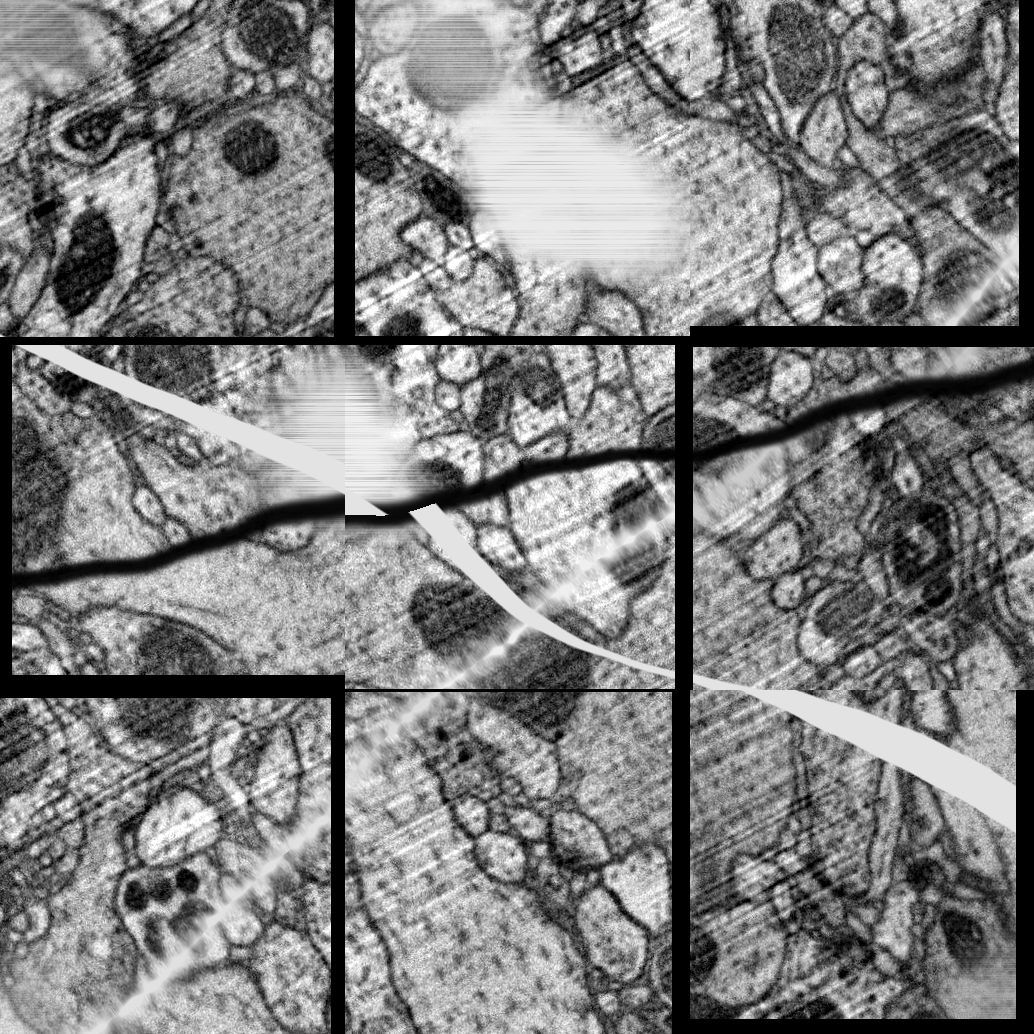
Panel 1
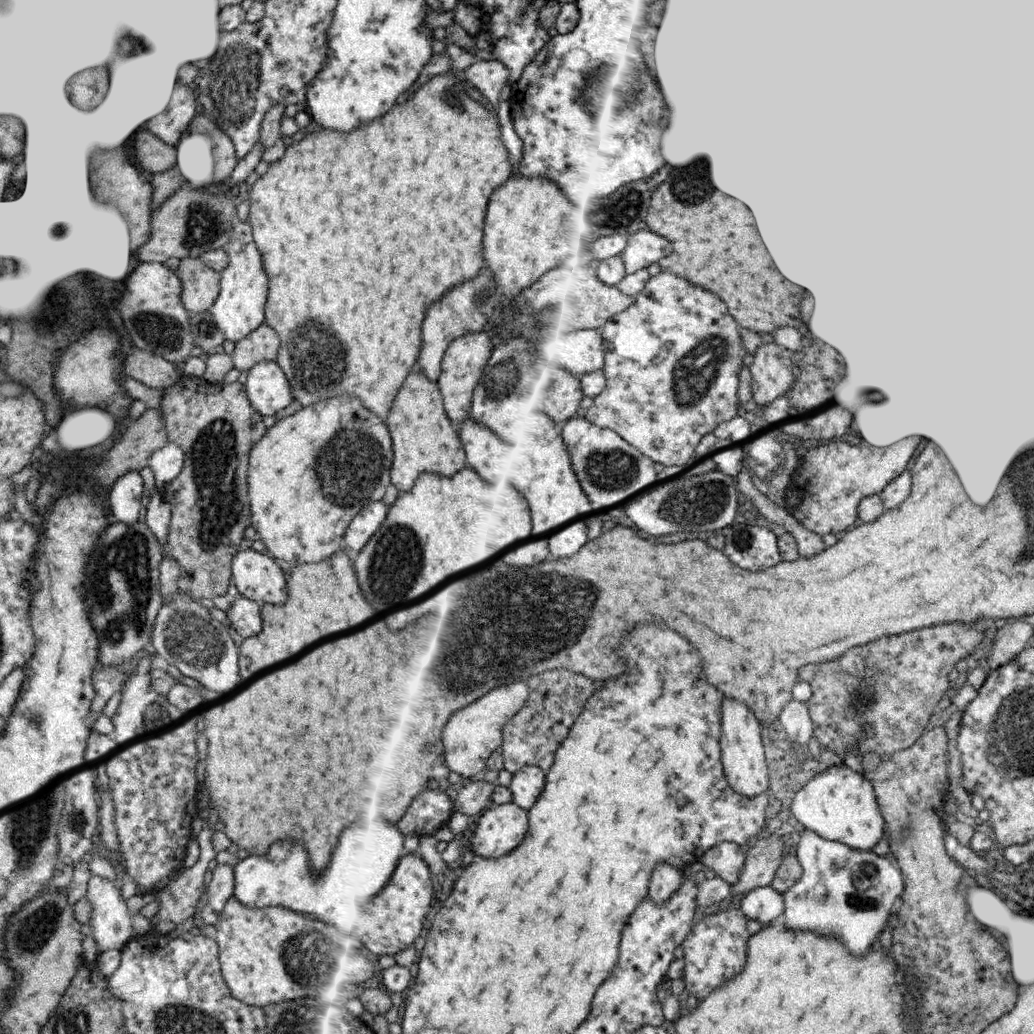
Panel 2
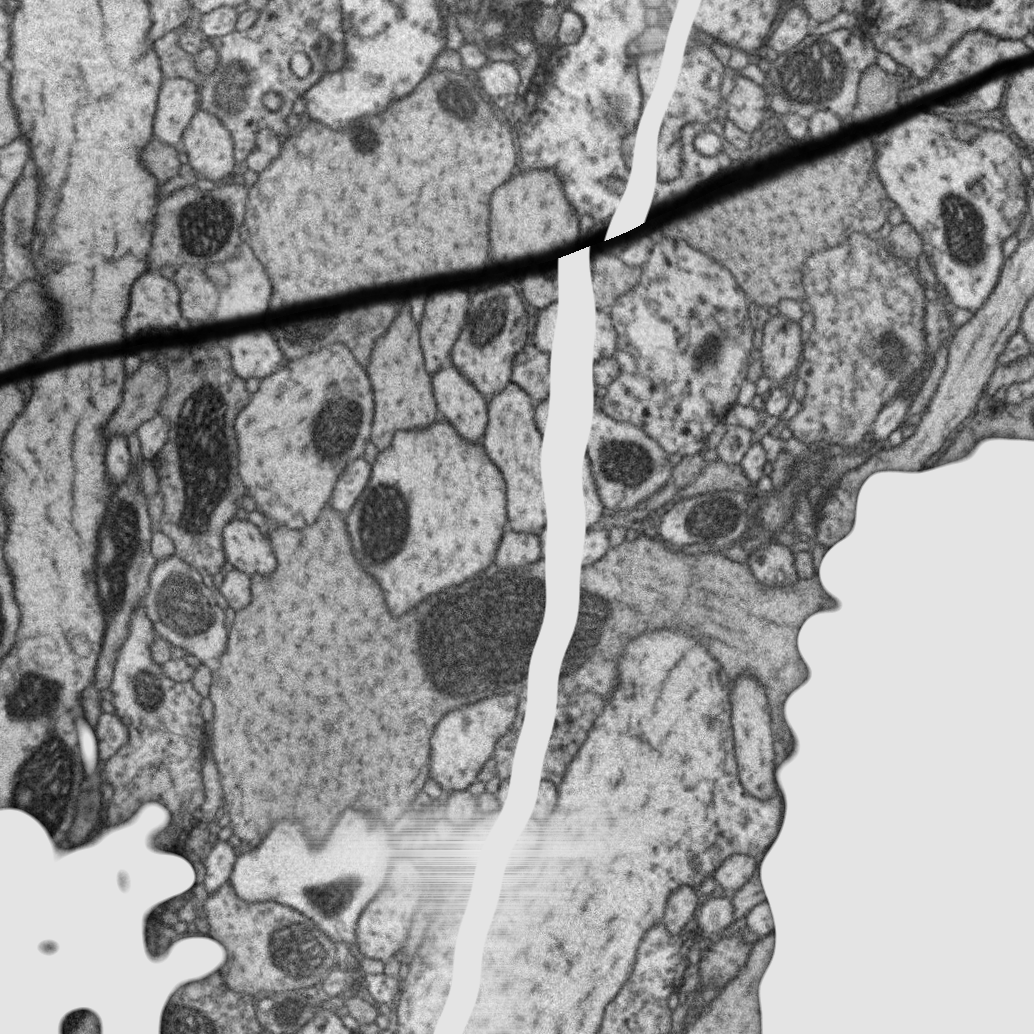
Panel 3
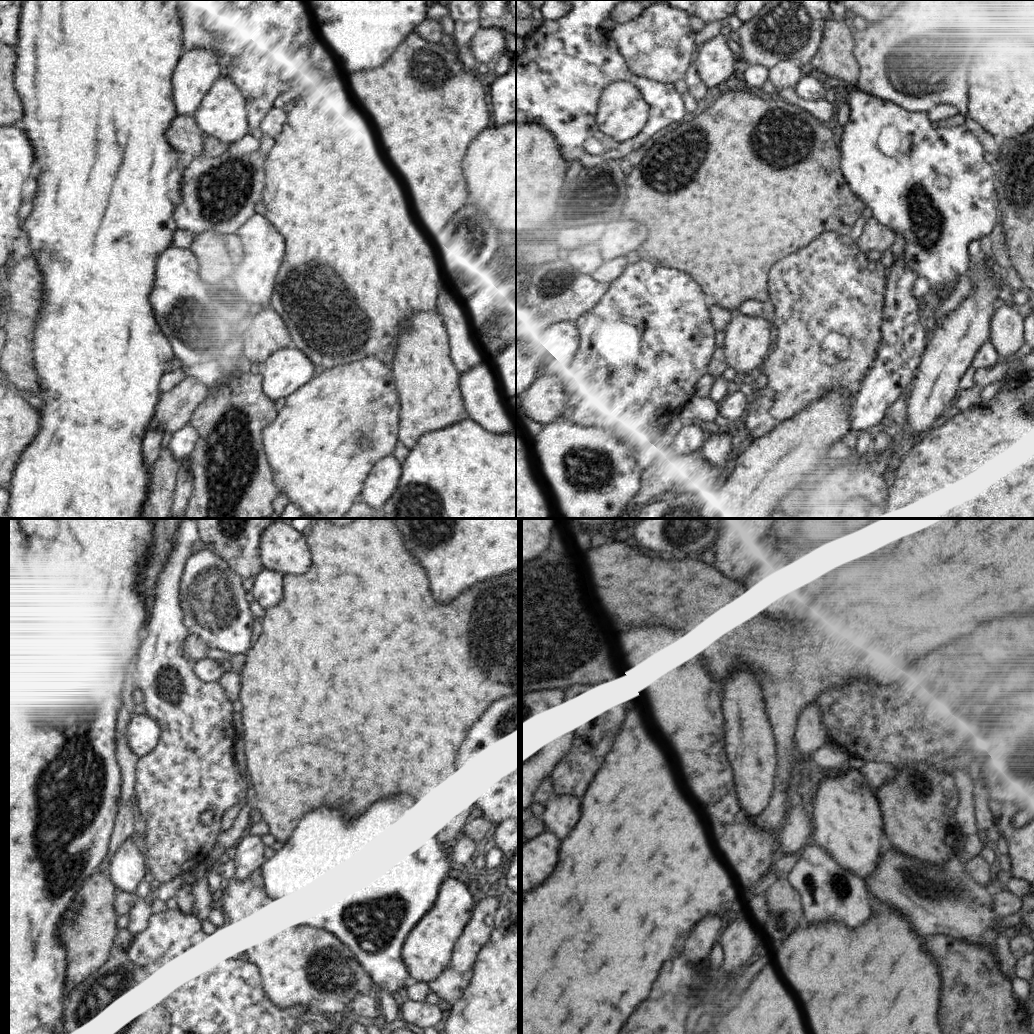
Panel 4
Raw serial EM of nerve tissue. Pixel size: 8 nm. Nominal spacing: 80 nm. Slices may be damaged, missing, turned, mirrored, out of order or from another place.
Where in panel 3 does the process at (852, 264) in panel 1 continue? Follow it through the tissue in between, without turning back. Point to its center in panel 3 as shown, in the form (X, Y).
(200, 294)

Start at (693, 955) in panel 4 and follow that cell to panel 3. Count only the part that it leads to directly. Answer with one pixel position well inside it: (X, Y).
(681, 907)

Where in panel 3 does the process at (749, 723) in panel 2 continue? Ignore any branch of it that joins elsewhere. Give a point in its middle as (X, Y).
(753, 735)

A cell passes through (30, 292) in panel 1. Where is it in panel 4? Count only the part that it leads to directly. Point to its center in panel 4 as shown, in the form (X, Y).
(1006, 330)

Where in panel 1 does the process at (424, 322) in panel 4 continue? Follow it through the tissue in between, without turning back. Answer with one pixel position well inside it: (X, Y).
(610, 435)

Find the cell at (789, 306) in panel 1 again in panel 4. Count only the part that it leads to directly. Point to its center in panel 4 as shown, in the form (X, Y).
(265, 247)

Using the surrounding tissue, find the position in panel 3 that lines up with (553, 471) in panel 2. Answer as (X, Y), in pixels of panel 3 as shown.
(524, 452)

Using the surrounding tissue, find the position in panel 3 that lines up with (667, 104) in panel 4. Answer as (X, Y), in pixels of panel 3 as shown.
(707, 146)

